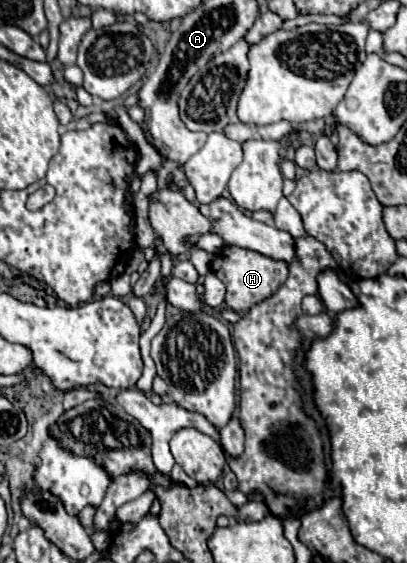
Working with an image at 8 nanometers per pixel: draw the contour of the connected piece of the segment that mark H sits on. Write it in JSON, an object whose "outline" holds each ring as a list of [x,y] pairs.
{"outline":[[[226,246],[226,250],[222,250],[222,254],[218,254],[212,260],[210,268],[226,284],[226,304],[228,304],[228,308],[232,308],[236,312],[246,312],[246,310],[250,310],[250,306],[256,306],[258,302],[264,302],[266,298],[274,296],[288,278],[286,262],[272,260],[258,252],[238,248],[238,246]]]}

